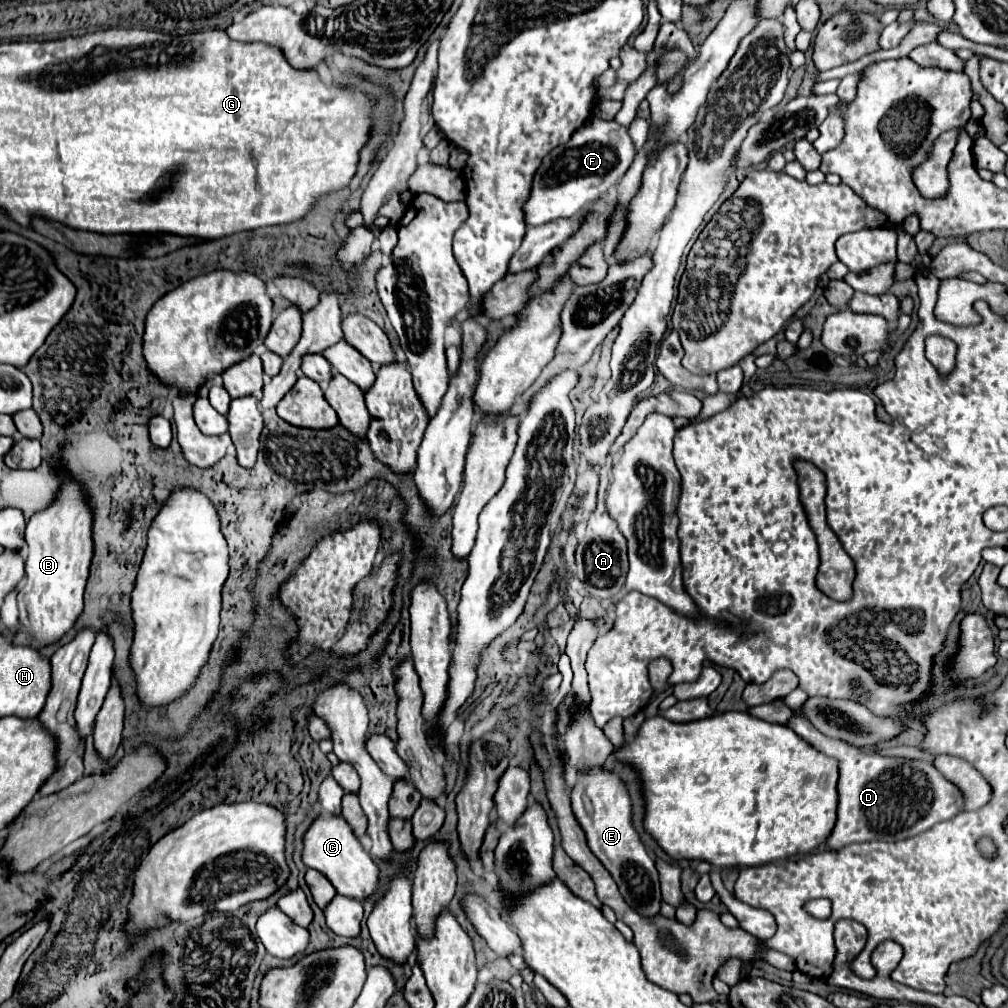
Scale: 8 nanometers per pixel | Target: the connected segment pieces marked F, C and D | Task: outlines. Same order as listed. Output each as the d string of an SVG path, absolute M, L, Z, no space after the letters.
M601 117L587 119L567 145L559 145L543 157L543 163L533 175L529 197L523 203L525 223L545 225L553 219L567 219L583 213L595 199L623 179L633 157L635 149L631 147L631 139L627 139L627 127Z
M319 815L313 819L309 829L303 835L303 853L301 859L305 867L321 871L341 895L351 895L363 899L371 895L379 881L379 869L373 863L371 855L363 849L359 839L353 835L349 823L339 815Z
M797 715L789 723L797 735L815 749L839 759L839 813L837 825L829 837L831 847L845 847L861 841L901 841L931 829L939 821L947 821L963 811L963 793L947 781L931 763L909 761L901 757L885 757L877 749L861 751L839 739L825 737L811 723Z

